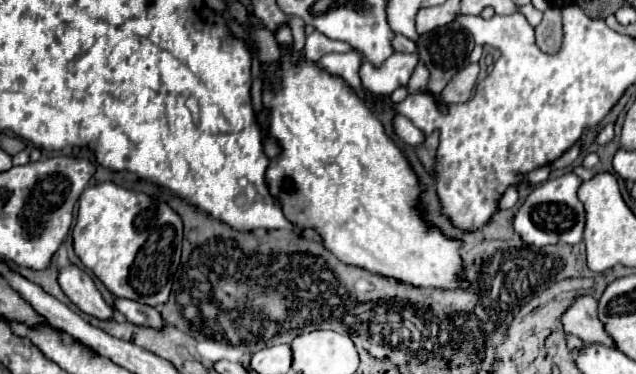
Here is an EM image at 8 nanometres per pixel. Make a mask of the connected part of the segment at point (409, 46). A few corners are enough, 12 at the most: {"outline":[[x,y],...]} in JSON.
{"outline":[[403,35],[393,39],[395,51],[417,53],[417,43]]}

